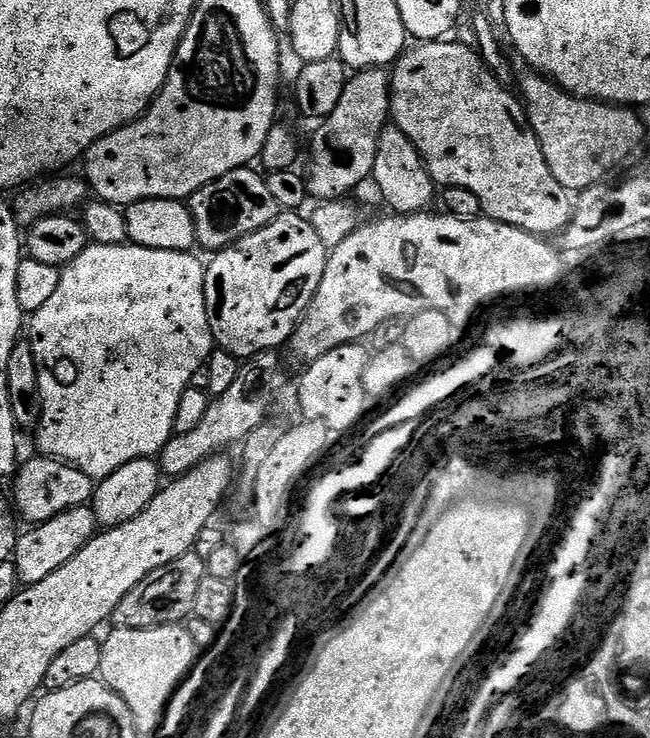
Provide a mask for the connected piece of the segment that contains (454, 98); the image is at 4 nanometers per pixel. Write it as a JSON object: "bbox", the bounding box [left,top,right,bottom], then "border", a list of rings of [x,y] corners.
{"bbox":[390,38,573,237],"border":[[[445,38],[417,43],[415,46],[412,46],[416,48],[409,47],[401,55],[400,59],[391,65],[390,116],[394,121],[395,127],[401,128],[406,134],[406,138],[410,138],[412,145],[420,151],[420,157],[424,159],[424,164],[428,167],[428,172],[432,175],[433,181],[437,185],[446,188],[470,190],[470,194],[474,194],[474,198],[478,198],[480,211],[485,217],[497,220],[500,223],[508,223],[512,227],[532,233],[533,236],[543,237],[546,234],[544,232],[562,233],[568,227],[569,221],[572,218],[573,205],[570,203],[570,200],[567,200],[570,196],[568,189],[560,185],[558,178],[554,178],[554,174],[550,174],[550,166],[546,166],[546,158],[542,154],[542,146],[538,142],[536,135],[531,130],[525,130],[522,124],[522,129],[520,129],[520,124],[516,121],[515,114],[508,109],[508,96],[500,86],[501,81],[489,72],[483,60],[480,59],[479,51],[473,50],[471,47],[468,49],[464,44],[451,44],[450,41],[451,39]]]}

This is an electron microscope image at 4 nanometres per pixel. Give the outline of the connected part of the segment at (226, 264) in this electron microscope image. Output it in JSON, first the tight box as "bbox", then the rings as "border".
{"bbox":[204,210,329,358],"border":[[[292,210],[281,211],[279,216],[275,216],[269,224],[262,226],[262,230],[258,230],[254,234],[250,234],[246,238],[242,238],[236,244],[223,248],[221,252],[215,253],[211,257],[212,261],[207,261],[204,270],[204,297],[206,298],[206,310],[208,311],[208,329],[212,332],[212,339],[217,349],[225,348],[232,356],[244,356],[243,358],[255,357],[257,352],[266,352],[269,350],[279,349],[279,344],[287,345],[292,339],[292,331],[296,329],[300,323],[301,316],[308,309],[308,304],[314,298],[314,294],[318,290],[318,286],[322,282],[322,274],[324,267],[328,261],[329,249],[322,246],[322,242],[314,234],[311,223],[307,219],[304,220]]]}

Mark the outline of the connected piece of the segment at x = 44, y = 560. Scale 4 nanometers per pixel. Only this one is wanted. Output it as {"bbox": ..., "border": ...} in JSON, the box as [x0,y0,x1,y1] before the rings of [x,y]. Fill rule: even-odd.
{"bbox":[11,507,98,586],"border":[[[91,507],[71,508],[46,522],[29,527],[16,537],[16,549],[11,557],[11,563],[16,565],[16,579],[21,585],[31,586],[42,582],[42,578],[50,578],[54,570],[58,570],[78,550],[82,550],[92,541],[98,532],[96,517]]]}

